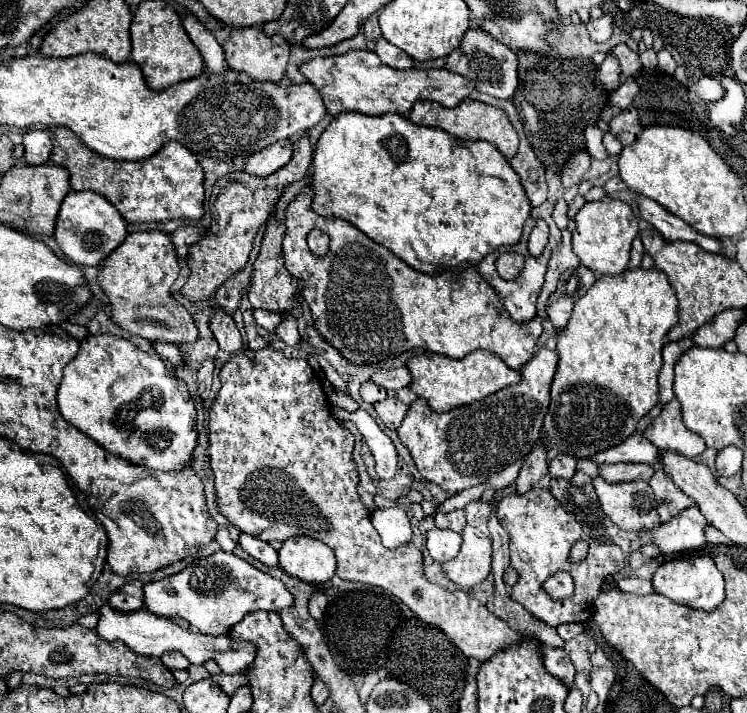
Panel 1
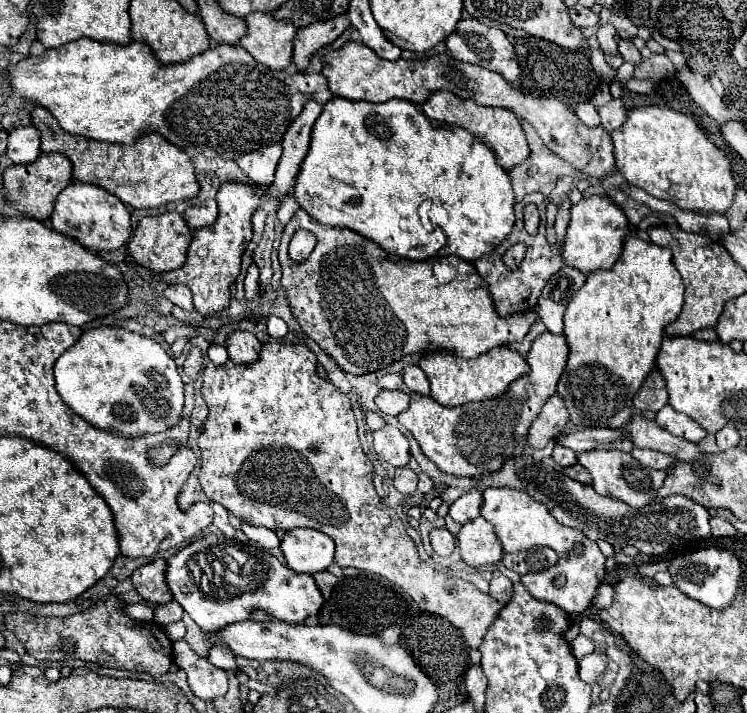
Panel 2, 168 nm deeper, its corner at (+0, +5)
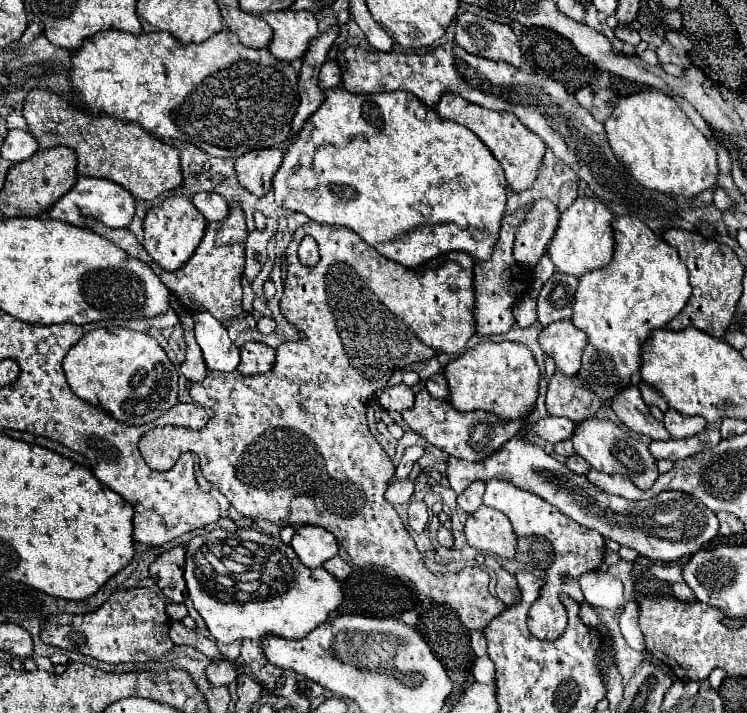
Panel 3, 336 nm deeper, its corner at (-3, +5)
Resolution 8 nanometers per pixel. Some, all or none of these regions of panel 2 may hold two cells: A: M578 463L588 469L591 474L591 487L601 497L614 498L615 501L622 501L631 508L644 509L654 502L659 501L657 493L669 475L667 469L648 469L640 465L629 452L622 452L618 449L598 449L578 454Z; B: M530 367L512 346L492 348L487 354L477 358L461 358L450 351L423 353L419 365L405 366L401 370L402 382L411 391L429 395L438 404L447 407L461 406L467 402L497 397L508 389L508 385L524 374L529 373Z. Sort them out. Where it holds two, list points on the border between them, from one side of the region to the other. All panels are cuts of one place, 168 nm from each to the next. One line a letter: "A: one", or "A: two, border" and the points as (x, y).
A: one
B: two, border (419, 365), (418, 367), (425, 375), (429, 384), (429, 394)

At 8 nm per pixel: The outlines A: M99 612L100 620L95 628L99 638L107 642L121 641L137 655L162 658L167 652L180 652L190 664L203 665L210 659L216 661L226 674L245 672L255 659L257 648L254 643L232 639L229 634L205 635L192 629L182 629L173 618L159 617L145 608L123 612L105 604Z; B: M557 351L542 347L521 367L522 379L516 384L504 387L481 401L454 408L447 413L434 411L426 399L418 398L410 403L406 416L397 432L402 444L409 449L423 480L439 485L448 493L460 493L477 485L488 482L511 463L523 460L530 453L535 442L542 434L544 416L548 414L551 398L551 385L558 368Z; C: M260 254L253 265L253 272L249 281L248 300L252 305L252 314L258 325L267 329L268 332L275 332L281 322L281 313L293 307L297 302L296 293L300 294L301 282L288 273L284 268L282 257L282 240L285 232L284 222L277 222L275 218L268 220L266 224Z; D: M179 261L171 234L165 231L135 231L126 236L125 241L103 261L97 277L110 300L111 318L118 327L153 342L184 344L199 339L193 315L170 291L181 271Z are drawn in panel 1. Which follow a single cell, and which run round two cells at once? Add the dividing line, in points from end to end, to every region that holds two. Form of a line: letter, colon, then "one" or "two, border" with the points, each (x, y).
A: one
B: one
C: two, border (252, 308), (264, 308), (278, 314)
D: one

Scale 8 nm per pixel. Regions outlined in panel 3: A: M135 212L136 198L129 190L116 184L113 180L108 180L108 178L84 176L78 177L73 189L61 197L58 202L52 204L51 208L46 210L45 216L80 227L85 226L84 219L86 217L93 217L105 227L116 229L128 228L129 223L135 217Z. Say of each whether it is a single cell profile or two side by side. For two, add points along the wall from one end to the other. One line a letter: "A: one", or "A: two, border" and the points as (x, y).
A: one

